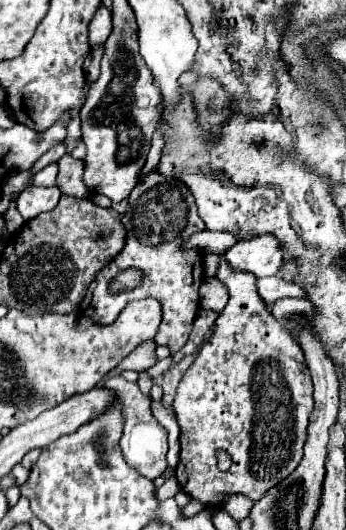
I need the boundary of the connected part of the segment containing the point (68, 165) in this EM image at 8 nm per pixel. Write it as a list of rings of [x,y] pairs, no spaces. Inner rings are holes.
[[[63,155],[59,159],[59,177],[57,177],[57,187],[61,193],[85,199],[89,195],[89,189],[83,183],[83,161],[73,159],[71,155]]]

